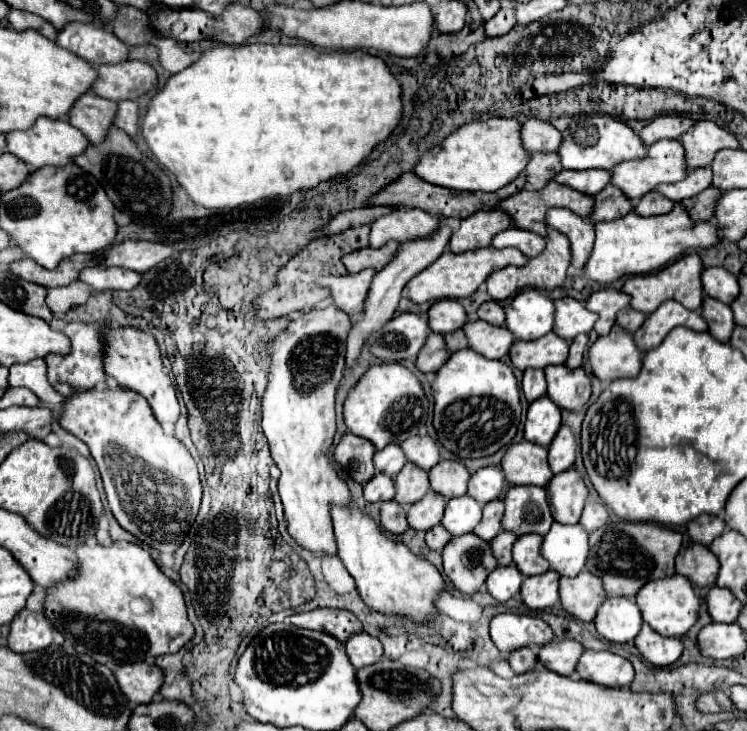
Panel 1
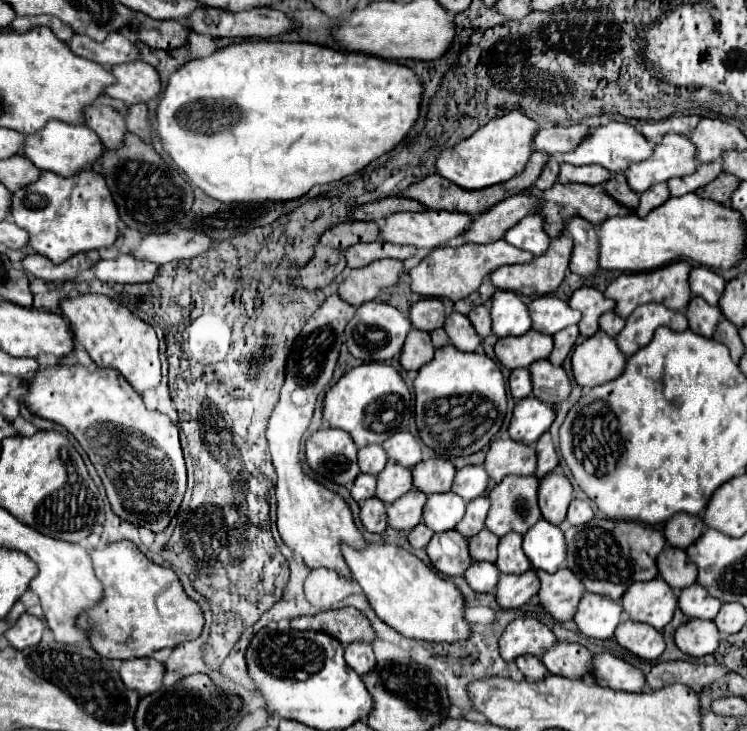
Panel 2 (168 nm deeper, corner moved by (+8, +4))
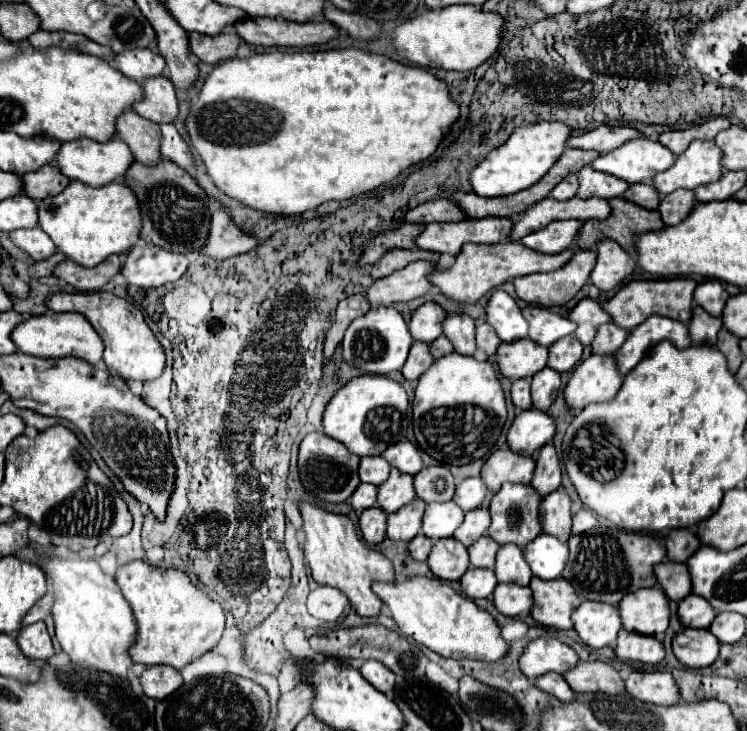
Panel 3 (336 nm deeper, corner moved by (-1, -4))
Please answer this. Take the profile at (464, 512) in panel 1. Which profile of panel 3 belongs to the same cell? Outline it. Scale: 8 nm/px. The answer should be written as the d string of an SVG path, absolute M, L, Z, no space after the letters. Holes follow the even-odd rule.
M432 502L426 506L422 518L422 534L432 542L448 538L462 524L464 512L456 502Z

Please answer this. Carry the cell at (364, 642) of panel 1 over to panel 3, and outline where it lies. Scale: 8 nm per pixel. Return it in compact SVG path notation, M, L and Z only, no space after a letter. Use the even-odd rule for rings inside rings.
M368 660L360 666L360 674L380 692L384 694L392 694L392 688L396 686L396 680L394 680L394 674L384 666L380 664L378 660Z

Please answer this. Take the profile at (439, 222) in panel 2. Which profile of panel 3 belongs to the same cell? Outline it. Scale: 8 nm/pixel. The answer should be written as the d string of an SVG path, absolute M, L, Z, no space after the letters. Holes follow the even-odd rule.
M466 218L462 222L450 222L450 224L426 224L424 232L416 238L416 246L422 250L432 252L448 252L456 256L466 242L476 244L498 244L508 240L512 232L512 220L510 218Z

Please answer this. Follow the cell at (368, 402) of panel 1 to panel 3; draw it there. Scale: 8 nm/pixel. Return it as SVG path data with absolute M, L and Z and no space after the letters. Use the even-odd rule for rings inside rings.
M364 374L346 382L326 404L322 426L326 436L344 442L344 446L356 456L378 456L390 444L406 438L406 430L412 428L412 414L406 390L388 376Z

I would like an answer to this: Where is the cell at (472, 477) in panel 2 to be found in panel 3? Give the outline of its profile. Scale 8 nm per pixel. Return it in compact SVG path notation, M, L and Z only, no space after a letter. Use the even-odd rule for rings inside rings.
M466 478L456 486L456 494L454 494L454 502L464 510L474 510L482 504L484 496L486 496L486 484L480 478Z

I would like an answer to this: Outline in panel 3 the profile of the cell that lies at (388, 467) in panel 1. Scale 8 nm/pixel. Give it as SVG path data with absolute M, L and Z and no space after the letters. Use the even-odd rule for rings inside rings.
M382 456L360 458L360 480L370 484L382 484L390 474L390 464Z

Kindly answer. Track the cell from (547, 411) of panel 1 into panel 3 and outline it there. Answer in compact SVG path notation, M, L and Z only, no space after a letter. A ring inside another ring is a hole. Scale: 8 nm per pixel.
M530 408L514 418L506 442L512 452L520 456L534 456L536 450L540 450L544 444L552 440L554 432L554 420L546 412Z

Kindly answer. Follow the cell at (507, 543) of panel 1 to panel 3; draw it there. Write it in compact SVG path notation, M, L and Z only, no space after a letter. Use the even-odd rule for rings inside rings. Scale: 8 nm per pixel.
M482 536L476 540L476 544L468 546L468 556L470 556L470 566L474 568L494 568L494 558L498 552L498 544L490 536Z

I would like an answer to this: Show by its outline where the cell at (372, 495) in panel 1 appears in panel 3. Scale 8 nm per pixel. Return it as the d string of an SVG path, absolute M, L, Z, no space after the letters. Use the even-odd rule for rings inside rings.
M360 484L350 498L350 506L356 512L362 512L376 504L376 496L378 496L378 488L374 484Z

